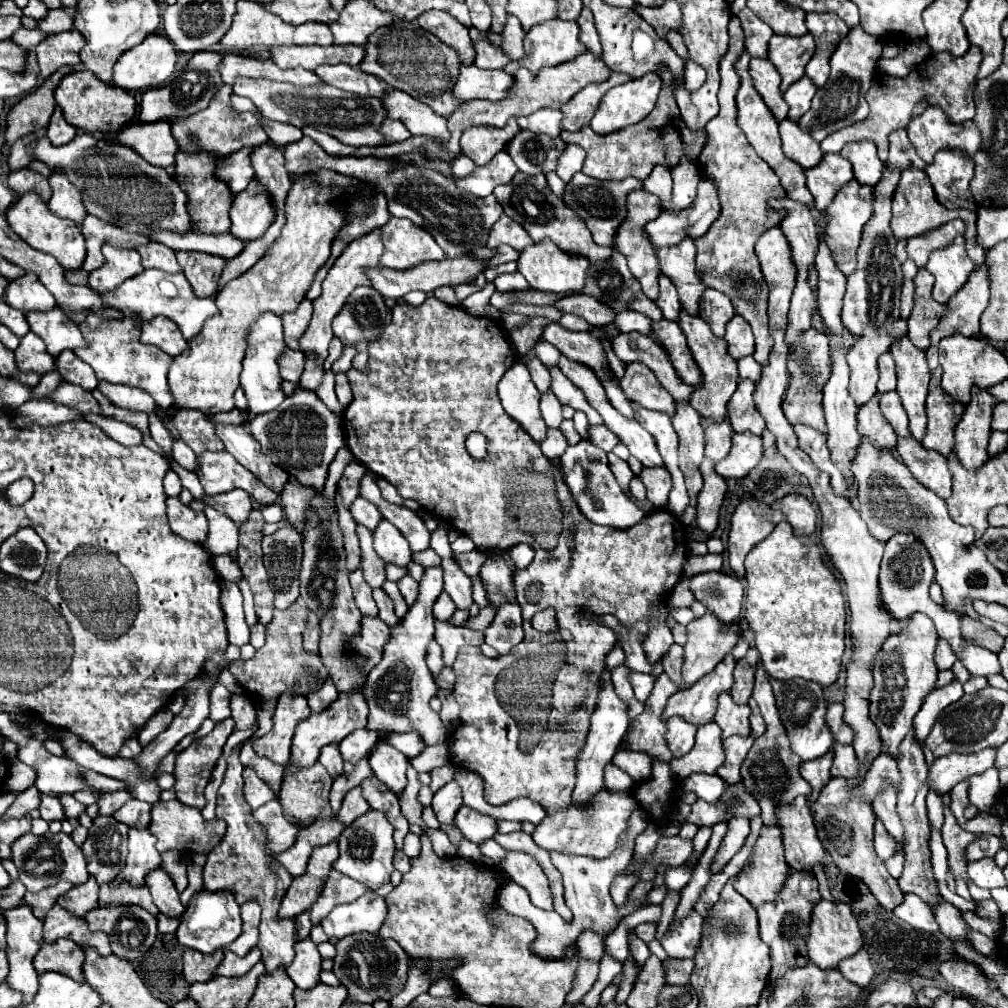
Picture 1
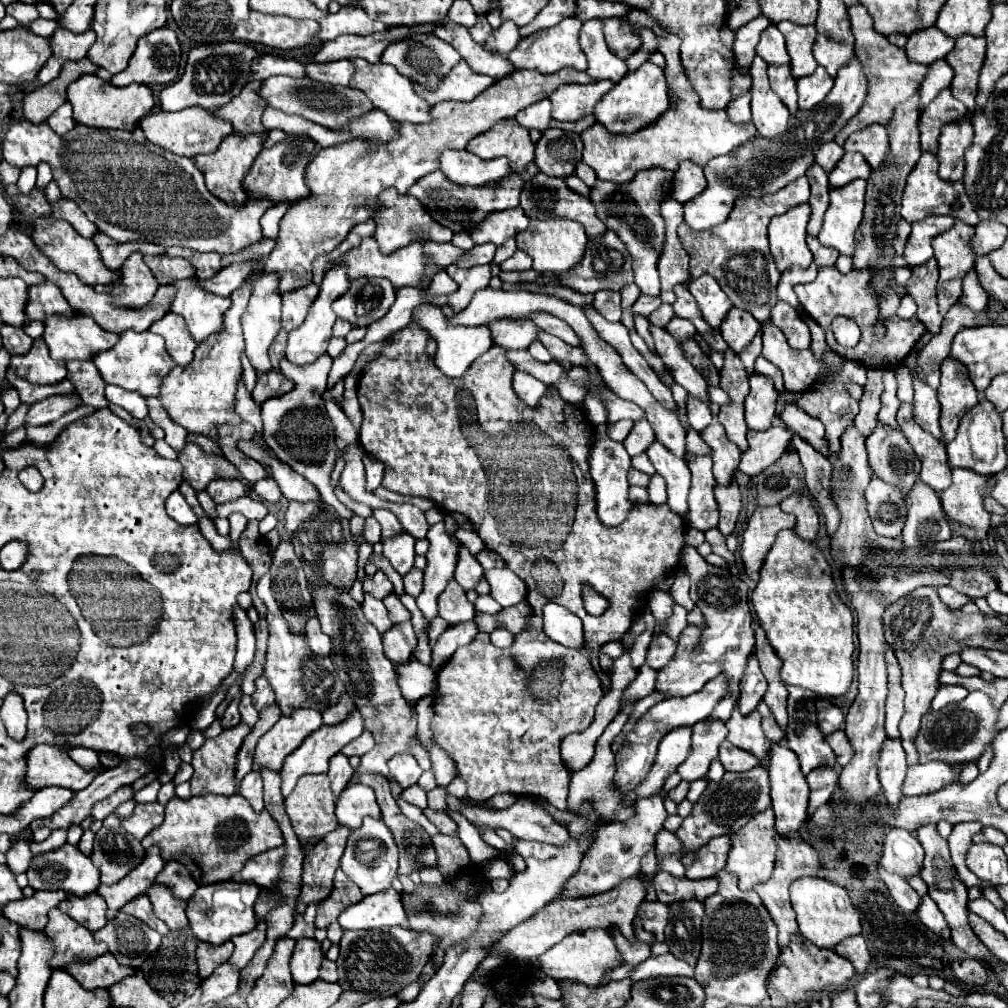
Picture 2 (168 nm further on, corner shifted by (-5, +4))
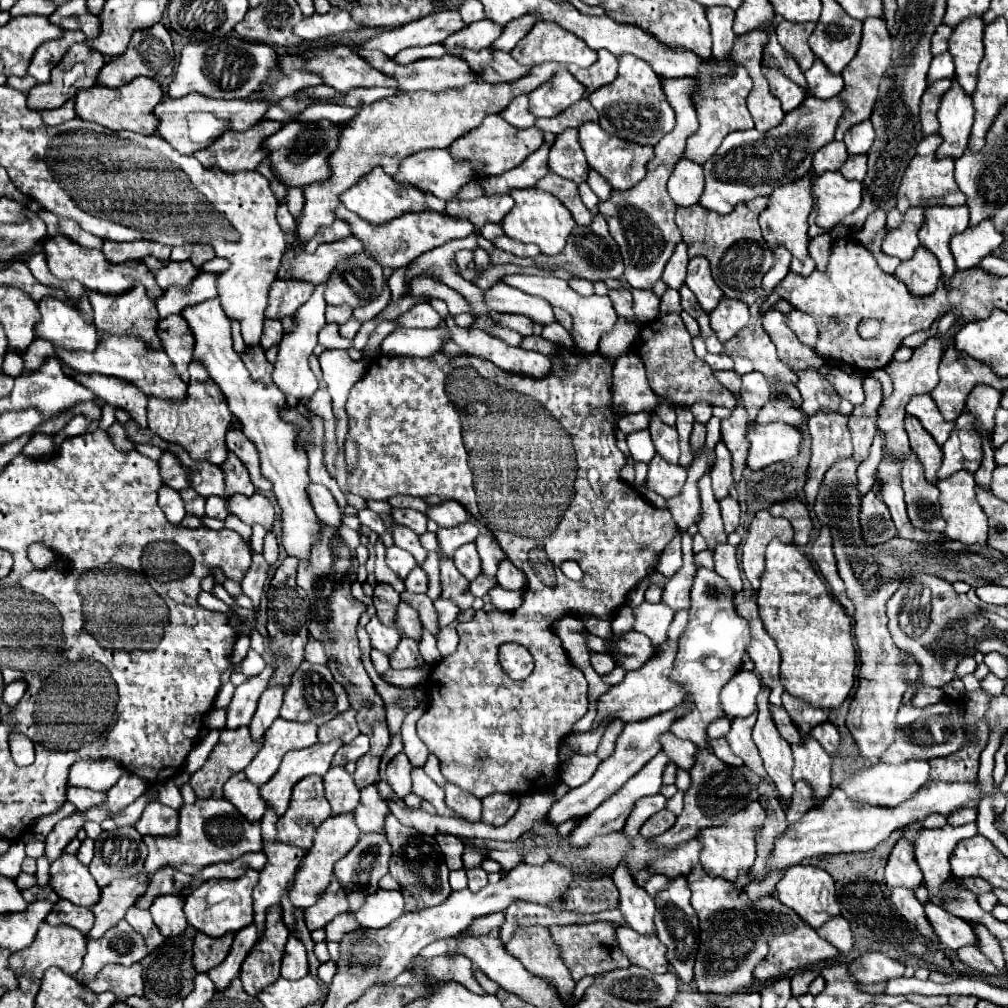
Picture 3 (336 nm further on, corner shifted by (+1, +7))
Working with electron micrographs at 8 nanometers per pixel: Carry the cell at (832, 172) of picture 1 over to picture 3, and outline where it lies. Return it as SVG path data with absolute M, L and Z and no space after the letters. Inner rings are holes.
M849 155L845 165L841 165L839 173L845 175L847 179L863 181L863 177L867 173L867 155Z

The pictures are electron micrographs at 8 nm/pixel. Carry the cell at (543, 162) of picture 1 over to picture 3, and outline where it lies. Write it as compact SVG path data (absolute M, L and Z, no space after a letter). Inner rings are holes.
M565 129L563 133L559 133L551 145L549 151L549 171L571 179L575 183L585 181L587 177L587 161L585 155L579 147L577 141L577 129Z

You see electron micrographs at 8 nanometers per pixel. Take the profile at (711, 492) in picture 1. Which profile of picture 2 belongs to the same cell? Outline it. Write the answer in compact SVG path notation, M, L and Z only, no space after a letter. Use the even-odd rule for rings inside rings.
M733 480L733 484L729 488L723 486L715 486L715 498L721 510L721 518L719 518L719 532L723 536L729 536L735 530L739 512L741 512L741 494L737 488L737 482Z

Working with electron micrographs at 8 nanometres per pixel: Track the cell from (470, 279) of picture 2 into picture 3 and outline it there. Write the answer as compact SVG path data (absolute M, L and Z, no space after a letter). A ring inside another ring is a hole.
M445 317L447 327L451 329L451 339L467 353L475 357L483 357L487 361L493 361L499 369L507 373L527 375L533 379L541 379L549 375L551 361L547 355L541 355L537 351L527 351L523 347L513 347L503 339L497 339L483 331L471 331L461 329L453 323L453 317Z

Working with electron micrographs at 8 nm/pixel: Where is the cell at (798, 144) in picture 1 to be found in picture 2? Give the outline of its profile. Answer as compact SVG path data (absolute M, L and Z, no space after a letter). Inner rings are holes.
M825 142L825 144L821 144L819 146L819 150L817 150L817 154L815 154L815 162L825 170L825 172L831 172L835 166L837 166L837 162L843 158L843 148L839 146L839 144L835 144L835 142Z

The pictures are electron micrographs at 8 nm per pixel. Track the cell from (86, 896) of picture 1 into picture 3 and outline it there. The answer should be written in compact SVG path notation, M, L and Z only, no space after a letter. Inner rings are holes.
M59 899L53 905L53 909L51 909L51 913L47 915L45 921L49 921L51 925L65 923L65 925L71 925L75 929L81 929L81 933L87 935L91 931L91 927L93 927L95 917L93 917L91 909L85 909L85 907L73 905L73 903L65 901L65 899Z

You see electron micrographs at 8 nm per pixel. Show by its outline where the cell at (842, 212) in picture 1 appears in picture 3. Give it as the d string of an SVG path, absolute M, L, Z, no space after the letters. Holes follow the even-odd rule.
M837 171L823 173L815 183L815 193L819 197L817 225L827 233L841 225L843 219L859 207L861 189L863 185L859 181L849 181Z

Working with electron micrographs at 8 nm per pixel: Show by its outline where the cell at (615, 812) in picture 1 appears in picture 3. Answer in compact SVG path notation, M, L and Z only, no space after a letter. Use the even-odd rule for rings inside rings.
M591 753L591 755L573 755L561 767L561 781L567 783L569 787L579 787L593 777L599 763L601 763L601 759L595 753Z

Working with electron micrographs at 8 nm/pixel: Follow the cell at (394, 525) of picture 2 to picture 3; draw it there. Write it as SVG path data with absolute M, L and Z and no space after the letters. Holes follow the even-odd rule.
M393 523L391 535L393 535L393 541L395 541L397 547L407 549L407 551L417 559L417 563L423 563L423 559L427 557L427 551L421 547L417 533L413 533L413 531L411 531L409 527L405 527L405 525Z

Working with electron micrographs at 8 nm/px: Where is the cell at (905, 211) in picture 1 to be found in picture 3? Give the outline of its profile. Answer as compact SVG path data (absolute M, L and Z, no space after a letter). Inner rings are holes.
M929 135L919 143L917 155L907 165L899 193L897 193L897 209L901 213L905 213L909 207L935 207L935 205L957 207L957 205L965 205L967 197L959 191L955 177L953 177L953 159L943 159L943 161L935 159L935 149L939 145L941 145L939 135Z

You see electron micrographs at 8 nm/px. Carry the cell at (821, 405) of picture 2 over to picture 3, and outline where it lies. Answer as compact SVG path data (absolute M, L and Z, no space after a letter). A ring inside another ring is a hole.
M821 411L809 417L809 433L811 433L811 463L809 463L809 479L805 485L805 497L809 505L813 505L817 489L825 471L839 459L849 457L851 449L851 433L847 429L847 415Z

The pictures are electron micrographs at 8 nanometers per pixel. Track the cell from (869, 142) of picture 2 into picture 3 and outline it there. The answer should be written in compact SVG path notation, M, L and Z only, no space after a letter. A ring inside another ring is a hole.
M863 121L859 125L855 125L853 129L849 129L845 133L845 147L847 147L847 153L851 155L859 155L859 153L867 153L871 143L875 139L875 129L873 129L873 123L871 121Z

